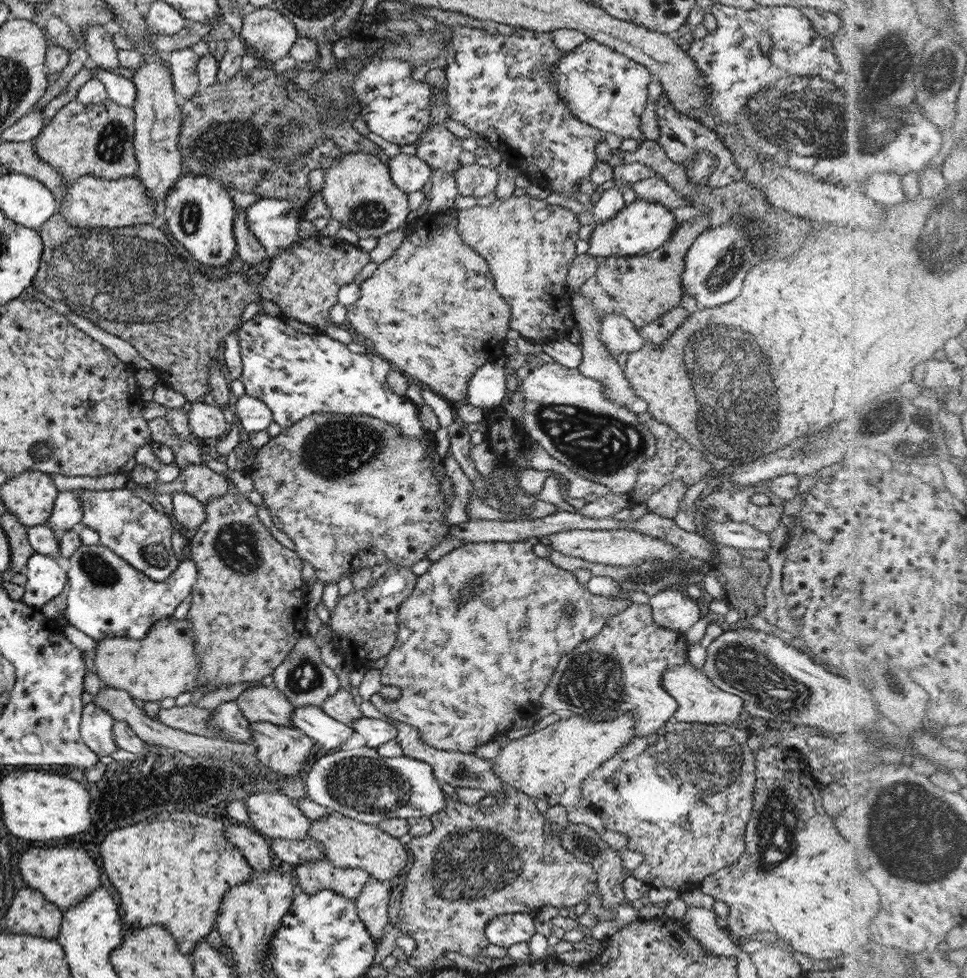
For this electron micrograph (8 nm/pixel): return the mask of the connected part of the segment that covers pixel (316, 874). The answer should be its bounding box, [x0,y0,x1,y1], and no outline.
[294,857,370,900]

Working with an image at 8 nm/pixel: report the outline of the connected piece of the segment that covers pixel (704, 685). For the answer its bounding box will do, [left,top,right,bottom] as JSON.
[661,662,742,726]

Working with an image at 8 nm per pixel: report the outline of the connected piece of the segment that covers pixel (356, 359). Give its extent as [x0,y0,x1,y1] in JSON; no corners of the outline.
[235,310,453,506]

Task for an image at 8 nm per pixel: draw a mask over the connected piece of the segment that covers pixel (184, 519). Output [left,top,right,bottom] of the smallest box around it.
[171,492,205,534]

